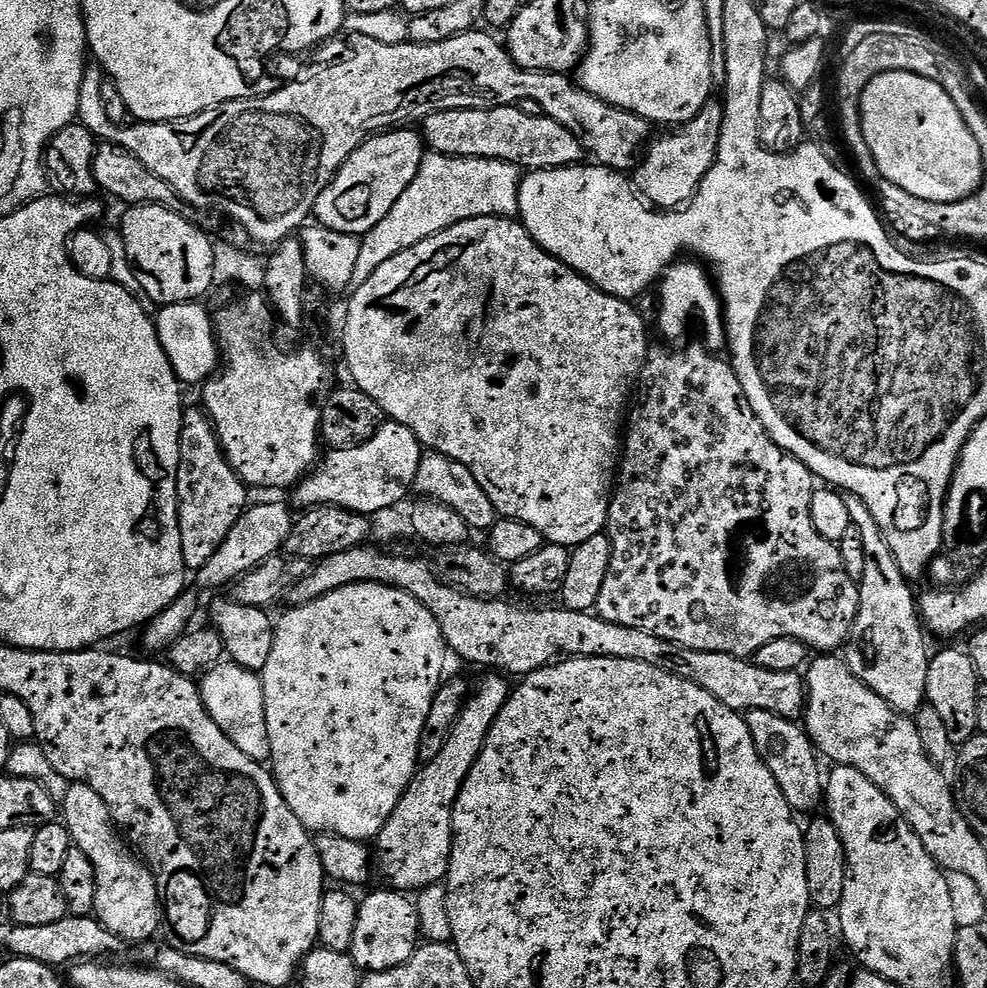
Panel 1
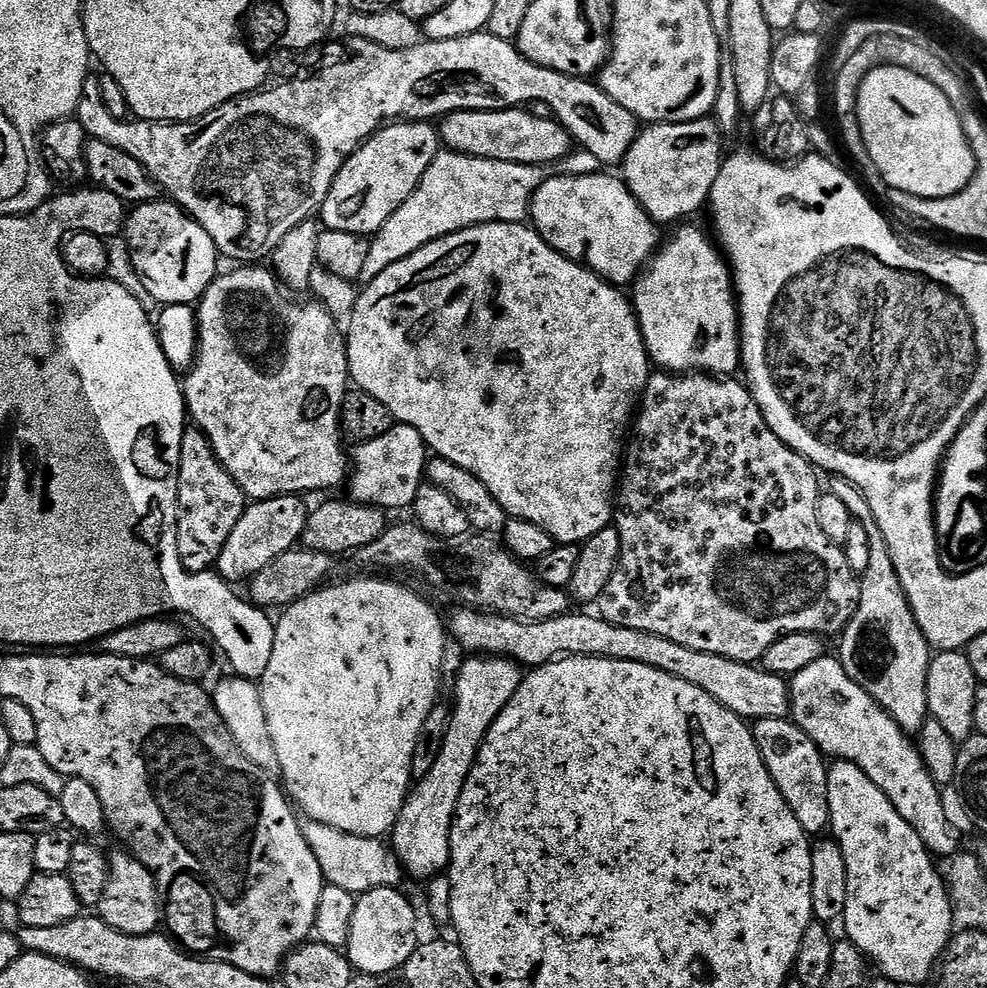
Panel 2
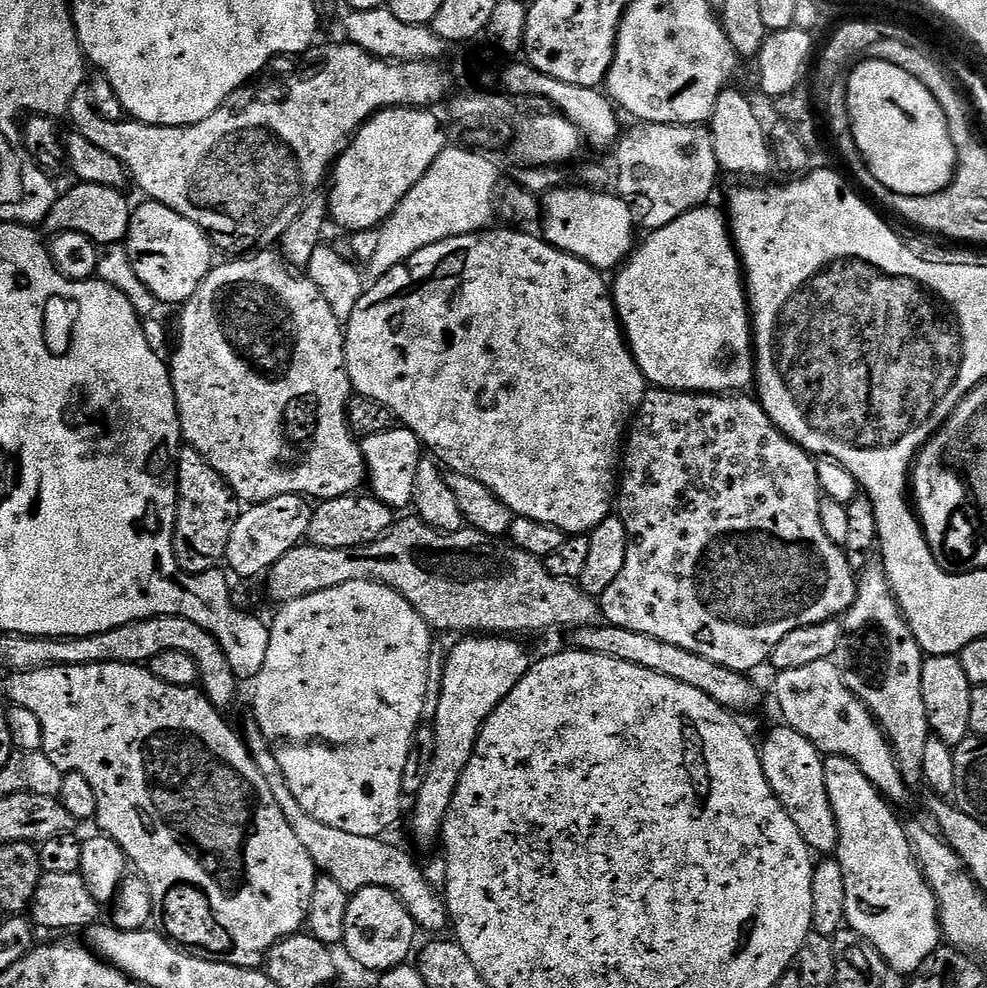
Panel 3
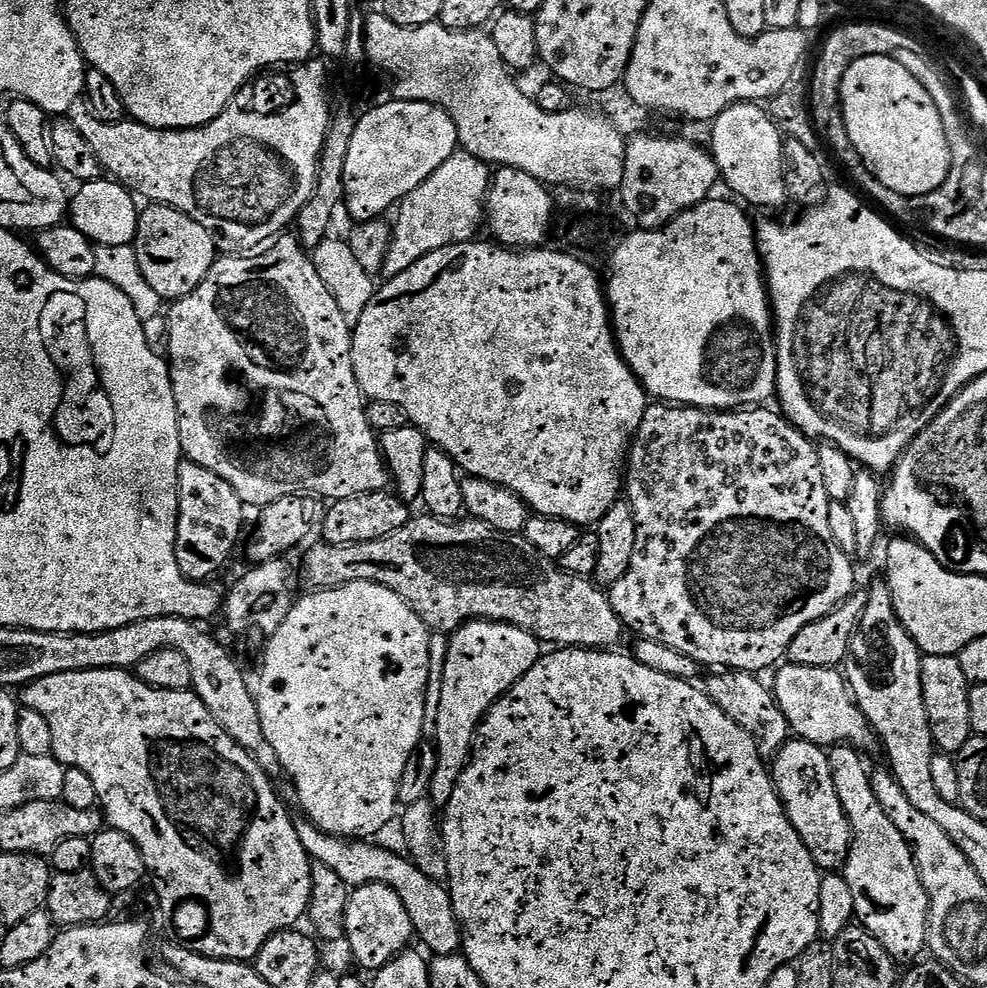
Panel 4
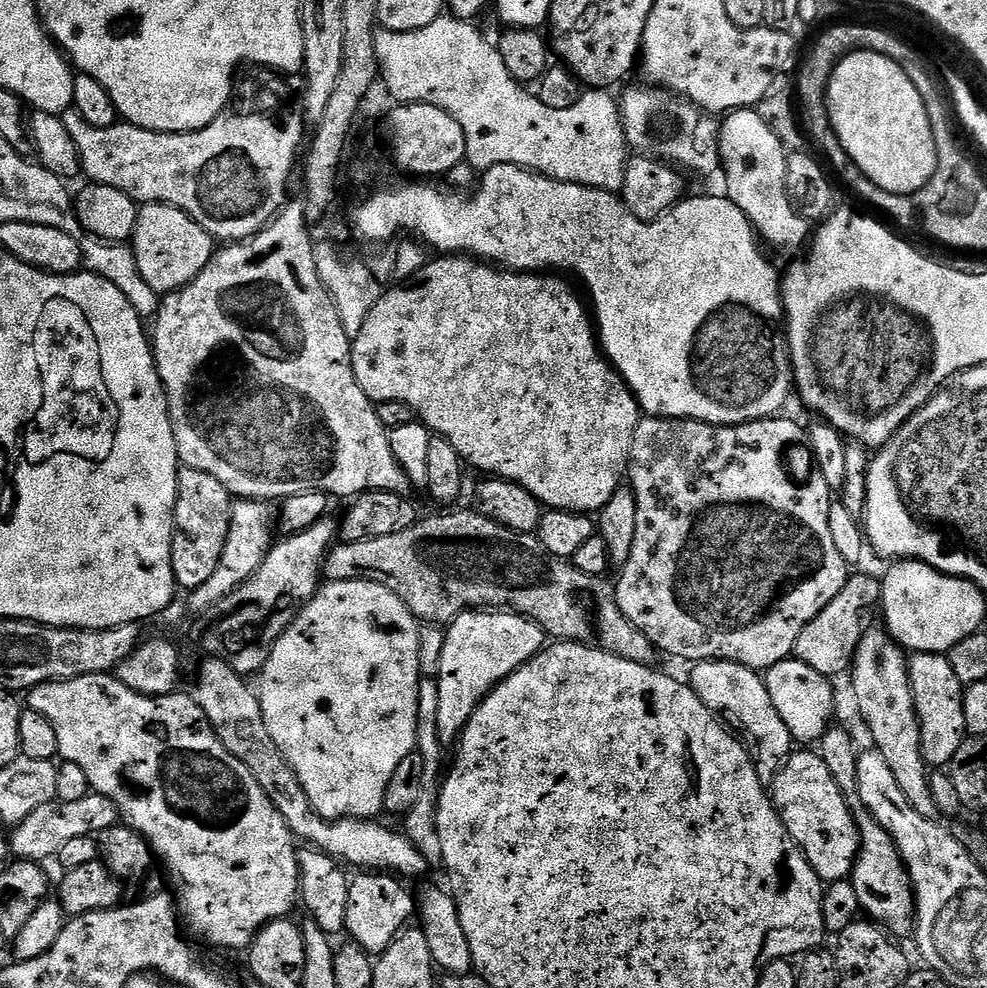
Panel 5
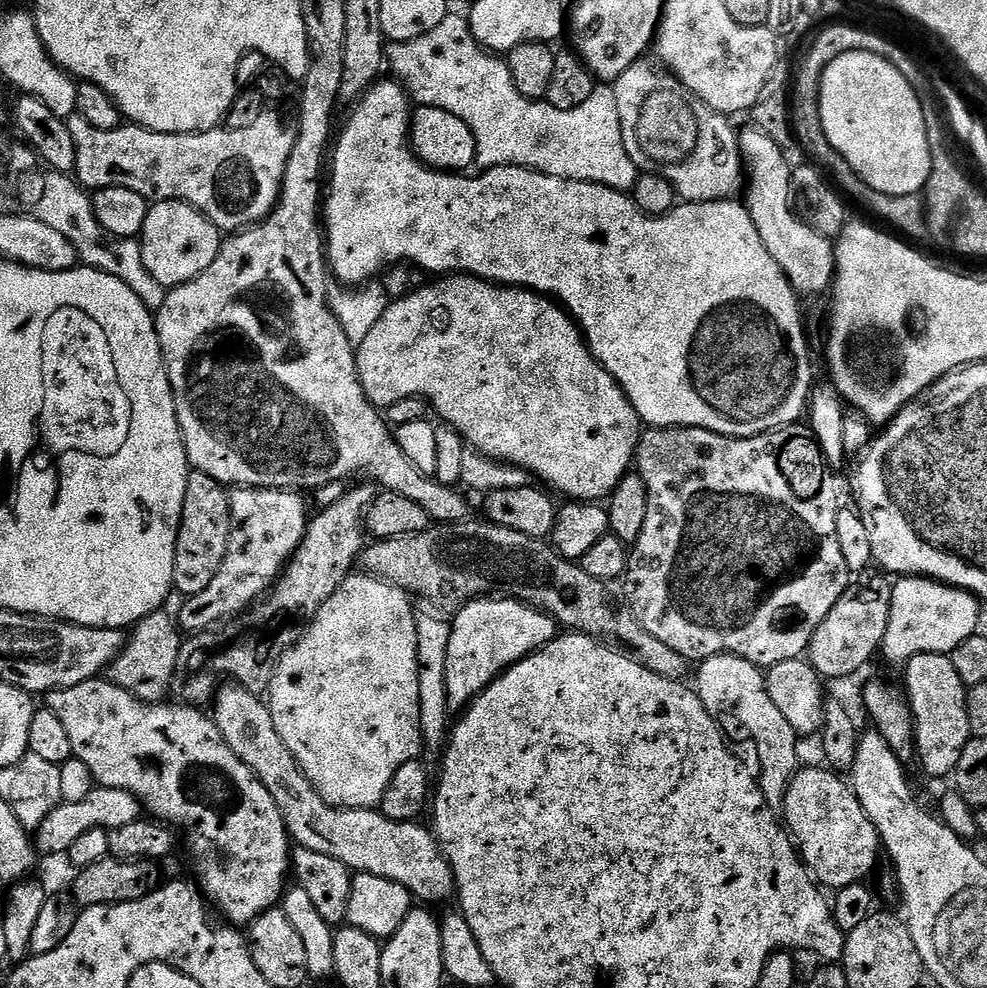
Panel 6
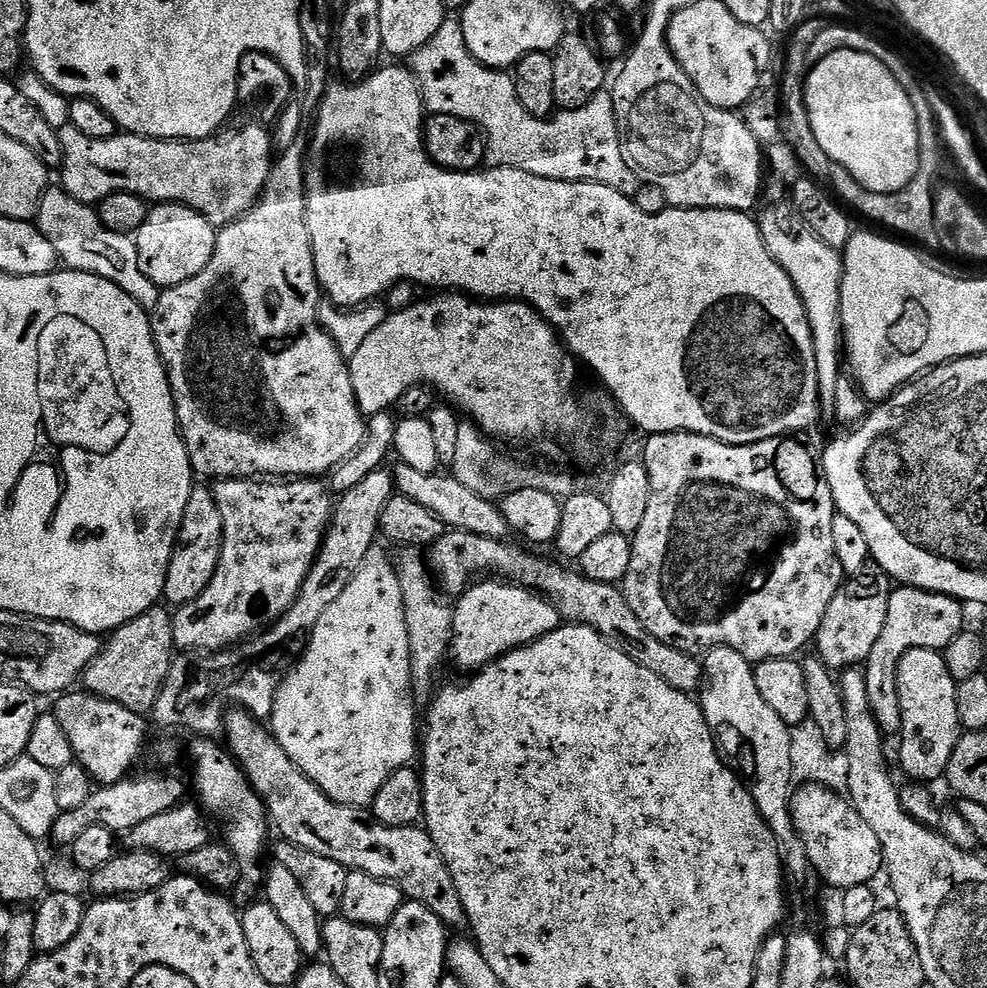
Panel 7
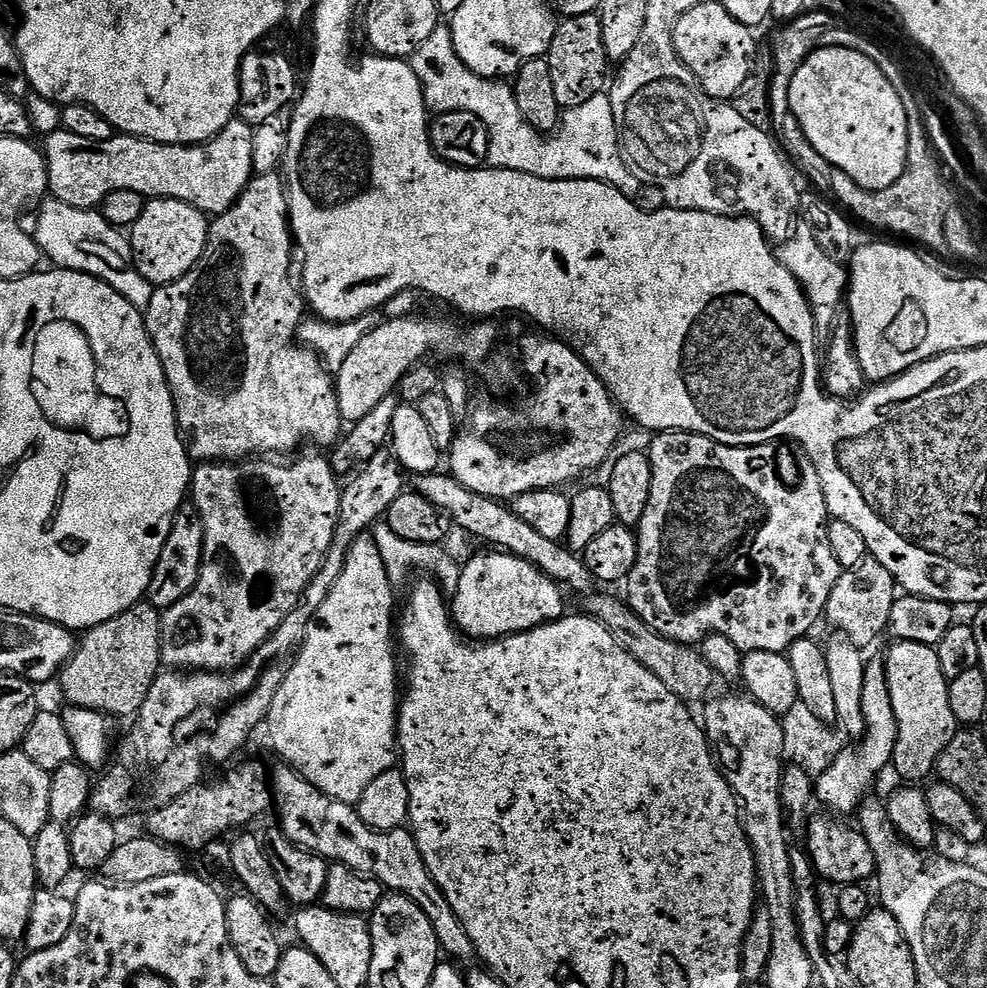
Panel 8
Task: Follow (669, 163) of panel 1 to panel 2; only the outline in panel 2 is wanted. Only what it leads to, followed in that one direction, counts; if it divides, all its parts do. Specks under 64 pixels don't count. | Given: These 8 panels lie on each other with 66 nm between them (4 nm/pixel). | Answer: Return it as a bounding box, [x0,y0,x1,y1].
[622,116,724,226]

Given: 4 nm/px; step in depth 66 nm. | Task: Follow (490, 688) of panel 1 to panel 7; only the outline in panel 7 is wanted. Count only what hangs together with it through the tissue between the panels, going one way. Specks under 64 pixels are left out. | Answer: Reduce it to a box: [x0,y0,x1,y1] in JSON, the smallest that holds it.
[450,578,562,674]

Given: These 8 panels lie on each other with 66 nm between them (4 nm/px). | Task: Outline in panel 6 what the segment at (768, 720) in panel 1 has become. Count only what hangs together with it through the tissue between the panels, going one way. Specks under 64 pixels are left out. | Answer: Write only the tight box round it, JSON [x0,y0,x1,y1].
[782,767,882,890]

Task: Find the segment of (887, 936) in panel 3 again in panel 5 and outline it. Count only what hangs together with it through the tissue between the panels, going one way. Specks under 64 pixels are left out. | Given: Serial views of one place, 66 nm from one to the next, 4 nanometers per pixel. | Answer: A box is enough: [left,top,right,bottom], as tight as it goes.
[818,727,916,938]

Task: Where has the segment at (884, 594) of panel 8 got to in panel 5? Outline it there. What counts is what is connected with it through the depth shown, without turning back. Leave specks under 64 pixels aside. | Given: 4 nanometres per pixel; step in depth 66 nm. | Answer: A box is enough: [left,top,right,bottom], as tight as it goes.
[795,573,881,678]

